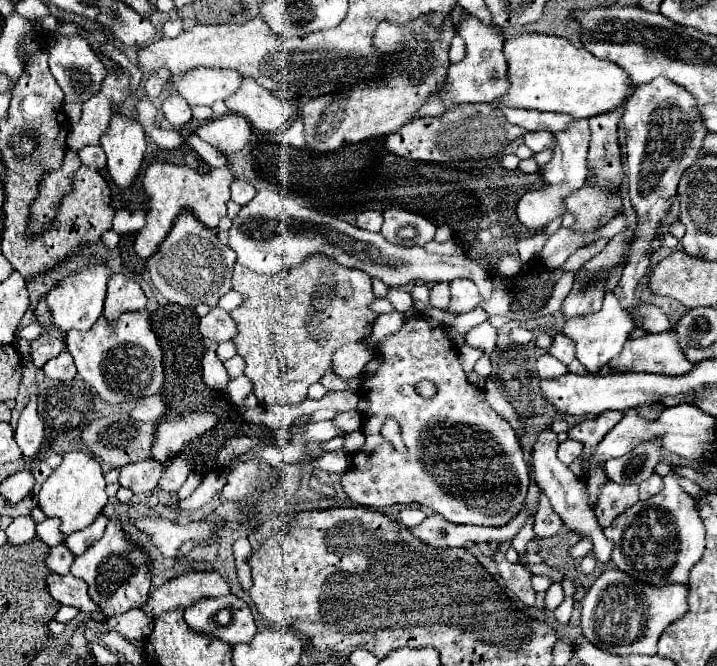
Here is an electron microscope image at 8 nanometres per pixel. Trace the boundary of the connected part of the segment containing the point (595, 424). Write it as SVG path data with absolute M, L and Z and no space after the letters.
M607 410L603 415L595 417L595 421L591 421L591 423L581 421L575 427L571 427L567 431L567 437L577 439L587 447L587 449L583 449L583 459L587 459L593 453L591 447L595 447L623 419L623 415L623 411Z

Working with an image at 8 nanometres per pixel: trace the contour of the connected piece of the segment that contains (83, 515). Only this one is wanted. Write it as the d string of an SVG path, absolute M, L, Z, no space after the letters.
M83 451L63 453L61 465L49 475L49 479L43 483L39 491L39 507L45 511L47 517L61 519L61 531L65 535L89 527L105 505L107 505L107 493L105 493L105 479L101 465L99 461L95 461L93 455L87 455Z

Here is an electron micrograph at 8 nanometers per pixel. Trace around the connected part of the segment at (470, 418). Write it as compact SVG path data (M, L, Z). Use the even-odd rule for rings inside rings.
M421 319L407 321L399 329L399 333L383 343L381 357L383 365L379 367L379 371L371 379L363 381L365 397L371 401L365 419L361 417L367 441L353 455L353 463L341 481L351 503L367 507L413 503L443 515L451 523L461 525L501 527L509 523L521 511L529 487L523 451L515 437L515 431L487 403L485 391L467 381L459 365L457 349L449 343L445 331L441 327L431 327ZM423 379L433 381L437 389L437 393L429 399L417 393L417 383ZM387 419L395 419L399 423L401 439L407 447L407 453L399 453L391 441L381 437L379 431Z

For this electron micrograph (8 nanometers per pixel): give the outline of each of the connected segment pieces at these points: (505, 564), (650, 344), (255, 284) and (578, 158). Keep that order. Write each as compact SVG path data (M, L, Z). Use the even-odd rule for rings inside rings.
M507 559L499 563L499 575L505 579L507 587L525 603L535 605L535 589L531 587L531 573L521 563L509 563Z
M671 331L627 339L623 351L609 365L615 371L647 371L661 375L683 375L691 371L691 363L679 351L679 343L675 343Z
M311 257L311 259L305 261L305 265L301 265L299 269L283 271L283 273L279 273L279 275L259 275L259 273L255 273L255 271L251 271L251 269L247 269L247 267L239 265L239 263L235 263L235 271L233 271L233 275L231 275L231 289L229 289L229 291L239 291L239 293L245 297L245 301L243 301L237 309L231 311L231 317L233 317L235 323L237 323L237 335L235 335L235 341L233 341L233 343L235 343L235 347L237 347L237 355L243 357L243 361L245 361L245 365L247 365L247 367L245 367L245 375L253 381L253 387L255 387L253 393L255 393L255 397L259 399L261 405L299 405L299 403L303 403L303 401L307 399L307 389L309 389L313 383L317 383L325 373L331 373L331 371L333 371L333 355L335 355L335 351L337 351L339 347L347 345L347 343L359 343L359 341L367 339L367 335L369 335L369 325L373 325L375 319L379 317L379 313L375 313L375 311L371 309L371 303L377 299L375 293L373 293L373 289L371 289L371 277L369 277L367 273L363 273L363 271L345 269L345 267L337 265L335 261L329 261L327 257Z
M577 119L573 121L565 131L555 133L557 145L553 149L553 157L547 163L547 167L543 167L543 179L545 179L545 187L541 191L529 191L525 193L519 203L517 203L517 217L519 221L529 227L529 229L541 229L547 223L551 223L557 215L563 215L563 199L585 185L585 177L587 177L587 147L589 147L589 125L587 119Z

